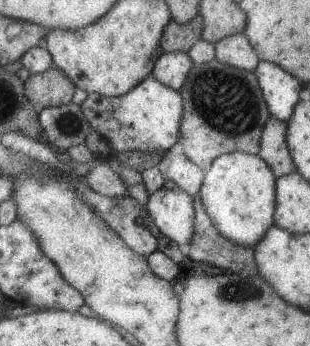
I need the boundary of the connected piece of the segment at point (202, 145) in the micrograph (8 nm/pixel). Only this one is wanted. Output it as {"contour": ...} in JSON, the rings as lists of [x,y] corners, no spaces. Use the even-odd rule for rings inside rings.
{"contour":[[[217,58],[195,64],[180,94],[184,101],[184,114],[179,142],[184,154],[203,171],[206,172],[216,158],[226,153],[242,151],[259,154],[261,132],[271,114],[254,71],[225,65]]]}

